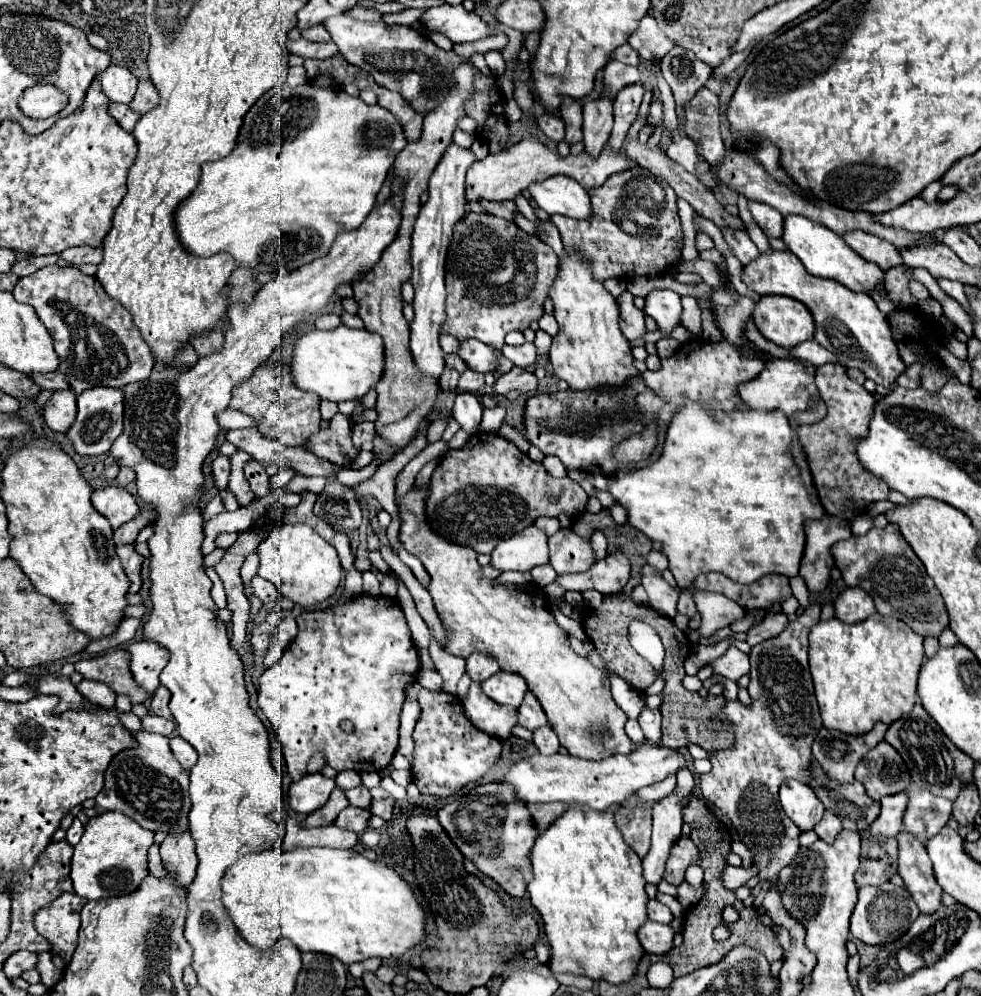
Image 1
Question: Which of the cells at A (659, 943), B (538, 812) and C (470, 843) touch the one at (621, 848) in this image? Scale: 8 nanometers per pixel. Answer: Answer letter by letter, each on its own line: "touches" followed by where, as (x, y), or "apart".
A: touches (639, 940)
B: touches (554, 820)
C: touches (531, 864)

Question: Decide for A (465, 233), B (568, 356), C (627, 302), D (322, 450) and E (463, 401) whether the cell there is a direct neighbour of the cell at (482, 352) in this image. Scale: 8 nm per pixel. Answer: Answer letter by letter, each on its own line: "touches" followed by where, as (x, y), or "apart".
A: touches (481, 342)
B: apart
C: apart
D: apart
E: apart

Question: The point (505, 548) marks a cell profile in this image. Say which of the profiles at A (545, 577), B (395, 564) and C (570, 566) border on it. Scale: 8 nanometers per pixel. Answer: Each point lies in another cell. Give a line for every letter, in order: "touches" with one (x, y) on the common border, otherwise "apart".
A: touches (538, 565)
B: apart
C: touches (548, 548)

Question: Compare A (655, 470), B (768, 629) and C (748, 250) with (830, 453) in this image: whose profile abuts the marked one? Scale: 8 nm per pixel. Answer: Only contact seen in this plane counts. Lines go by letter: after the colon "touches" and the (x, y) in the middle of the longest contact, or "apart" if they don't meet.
A: touches (816, 490)
B: apart
C: apart

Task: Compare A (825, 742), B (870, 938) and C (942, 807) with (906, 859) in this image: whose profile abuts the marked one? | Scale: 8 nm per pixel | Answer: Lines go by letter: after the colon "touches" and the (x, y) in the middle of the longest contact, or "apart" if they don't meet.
A: apart
B: touches (912, 897)
C: touches (914, 833)

